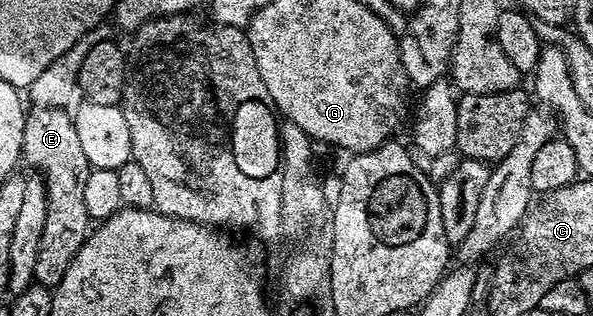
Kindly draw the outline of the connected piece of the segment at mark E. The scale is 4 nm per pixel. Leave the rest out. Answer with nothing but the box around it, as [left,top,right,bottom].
[21,108,90,290]

